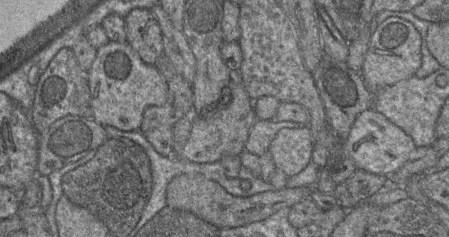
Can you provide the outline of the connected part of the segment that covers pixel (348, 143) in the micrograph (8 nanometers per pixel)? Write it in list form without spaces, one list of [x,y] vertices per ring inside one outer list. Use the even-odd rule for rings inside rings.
[[[374,108],[362,111],[343,142],[344,149],[357,169],[389,176],[401,168],[417,148],[413,139]]]

